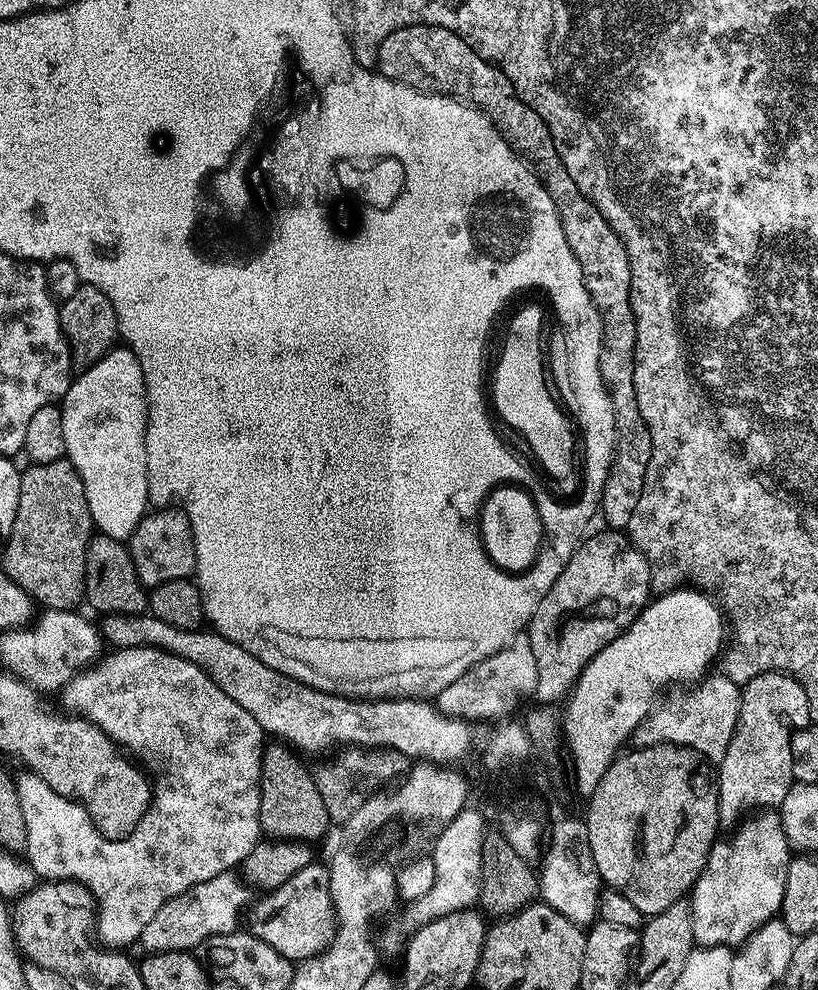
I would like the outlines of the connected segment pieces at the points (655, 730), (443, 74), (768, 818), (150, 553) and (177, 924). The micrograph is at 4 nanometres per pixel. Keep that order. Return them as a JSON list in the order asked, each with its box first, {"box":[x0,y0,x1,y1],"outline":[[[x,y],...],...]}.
[{"box":[638,675,742,762],"outline":[[[712,675],[691,681],[690,686],[673,687],[667,693],[668,700],[661,699],[658,710],[653,711],[649,719],[641,722],[638,729],[639,743],[644,746],[681,744],[684,748],[694,749],[709,762],[726,758],[726,746],[730,746],[730,738],[738,722],[742,688],[728,676]]]},{"box":[376,26,516,120],"outline":[[[412,26],[412,32],[398,30],[390,34],[376,49],[376,68],[393,85],[430,92],[433,96],[451,96],[473,108],[479,108],[485,116],[492,112],[492,118],[496,116],[496,120],[500,120],[500,96],[508,96],[508,88],[516,88],[515,80],[508,76],[508,72],[504,72],[500,64],[496,64],[495,59],[489,59],[489,56],[475,48],[474,42],[469,42],[461,32],[447,26],[428,28],[428,32],[424,32],[424,28]]]},{"box":[690,810,792,936],"outline":[[[766,810],[748,819],[735,829],[735,836],[730,840],[722,838],[713,844],[707,864],[690,890],[690,932],[694,936],[749,936],[761,929],[764,921],[762,910],[778,912],[781,908],[792,851],[782,830],[780,815]]]},{"box":[126,506,196,589],"outline":[[[179,506],[152,510],[145,514],[126,541],[134,570],[145,589],[157,588],[162,582],[189,579],[196,570],[196,551],[190,518]]]},{"box":[139,871,249,953],"outline":[[[235,871],[223,872],[218,874],[218,878],[209,878],[207,882],[198,882],[190,886],[190,890],[170,898],[162,910],[150,918],[146,930],[142,930],[140,935],[139,947],[144,947],[145,953],[192,952],[203,946],[211,936],[235,932],[239,925],[236,923],[239,920],[241,923],[242,913],[249,903],[248,895],[249,889]]]}]

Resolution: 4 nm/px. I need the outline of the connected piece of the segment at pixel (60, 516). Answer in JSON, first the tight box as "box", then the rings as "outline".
{"box":[2,458,94,609],"outline":[[[66,458],[45,464],[32,464],[21,471],[22,495],[18,501],[18,518],[14,518],[14,530],[3,541],[4,543],[4,564],[2,570],[10,577],[15,584],[22,586],[37,605],[44,608],[70,608],[75,609],[76,603],[84,600],[84,575],[86,574],[86,550],[94,535],[94,525],[90,518],[90,506],[86,506],[86,490],[82,486],[82,478],[76,472],[76,468]]]}

